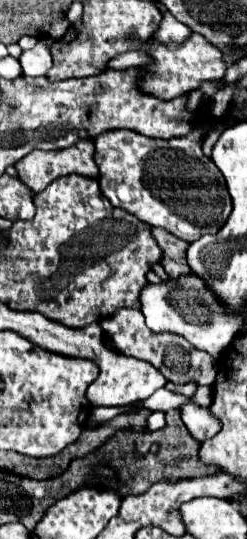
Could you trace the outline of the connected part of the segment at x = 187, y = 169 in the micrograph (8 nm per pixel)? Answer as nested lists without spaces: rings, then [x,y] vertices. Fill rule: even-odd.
[[[194,128],[184,136],[162,140],[128,130],[102,132],[94,138],[94,162],[100,170],[98,184],[112,206],[124,208],[138,220],[164,222],[150,224],[170,234],[194,242],[204,234],[216,234],[228,220],[230,194],[222,172],[202,152],[204,128]]]

